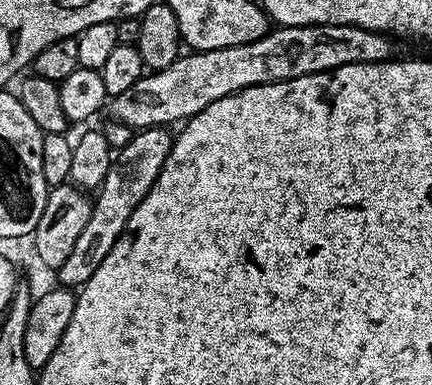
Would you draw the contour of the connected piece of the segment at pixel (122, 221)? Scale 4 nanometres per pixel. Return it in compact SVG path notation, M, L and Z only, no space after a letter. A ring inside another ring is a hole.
M168 127L143 128L132 133L133 136L120 149L116 149L113 165L107 170L107 178L103 178L100 188L92 197L93 209L91 218L87 218L87 226L83 226L83 234L75 241L67 262L55 269L56 283L70 290L80 289L99 270L103 258L111 254L111 246L119 242L119 234L127 226L131 214L135 214L135 206L147 198L147 190L155 186L155 178L159 178L159 170L163 170L163 162L167 162L167 154L171 154L174 133Z

